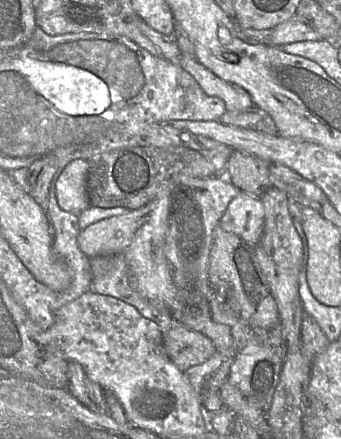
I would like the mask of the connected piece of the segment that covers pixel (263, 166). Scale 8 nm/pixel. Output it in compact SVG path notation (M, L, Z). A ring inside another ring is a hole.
M233 150L226 166L225 176L239 191L255 197L273 187L270 180L269 164L258 157L240 150Z

